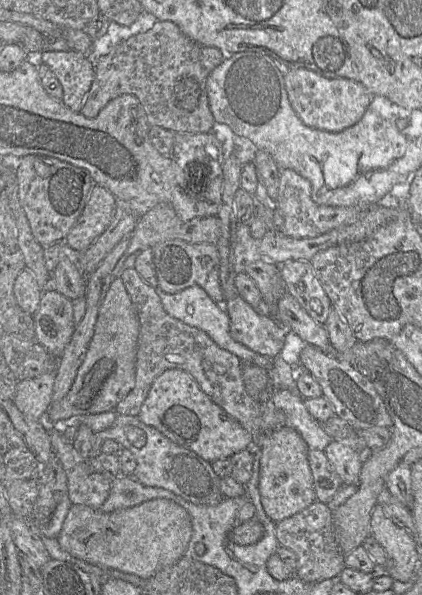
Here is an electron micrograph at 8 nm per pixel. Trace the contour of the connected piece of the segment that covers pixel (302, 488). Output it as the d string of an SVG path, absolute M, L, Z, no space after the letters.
M284 426L269 433L260 443L259 492L267 517L277 523L304 510L316 500L308 462L309 447L294 429Z

